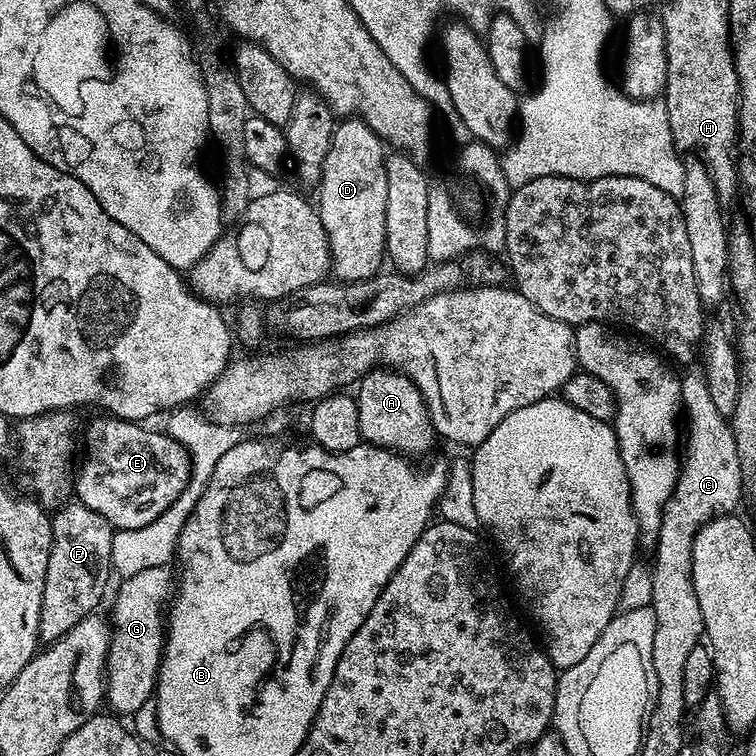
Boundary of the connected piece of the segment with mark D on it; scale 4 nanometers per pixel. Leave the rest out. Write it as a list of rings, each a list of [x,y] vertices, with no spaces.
[[[344,118],[337,123],[318,191],[318,211],[330,242],[331,275],[337,281],[365,280],[381,271],[386,260],[385,141],[365,120]]]

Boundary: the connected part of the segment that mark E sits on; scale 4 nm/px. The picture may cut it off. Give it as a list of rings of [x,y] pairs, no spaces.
[[[107,418],[108,420],[96,420],[88,428],[88,457],[84,461],[79,461],[78,471],[74,476],[74,496],[77,501],[86,506],[90,506],[90,510],[98,510],[98,514],[102,514],[102,518],[106,518],[106,522],[112,524],[113,529],[134,530],[146,526],[150,522],[154,522],[154,518],[158,518],[158,514],[166,514],[166,510],[170,510],[170,506],[174,506],[174,502],[178,498],[178,494],[182,494],[182,490],[188,488],[188,483],[192,477],[192,460],[188,457],[188,452],[177,440],[169,436],[167,431],[147,432],[143,423],[135,420],[117,420],[115,418]]]

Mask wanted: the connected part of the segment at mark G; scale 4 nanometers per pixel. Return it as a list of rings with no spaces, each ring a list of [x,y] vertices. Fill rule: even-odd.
[[[168,564],[150,566],[150,570],[140,570],[133,576],[125,576],[119,581],[120,589],[112,600],[110,627],[112,641],[108,651],[106,669],[106,704],[113,713],[136,712],[144,703],[153,699],[156,691],[156,675],[160,672],[160,660],[164,657],[166,639],[166,609],[174,596],[174,572]]]

